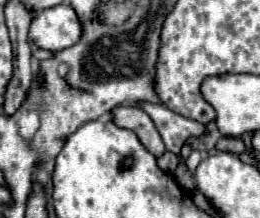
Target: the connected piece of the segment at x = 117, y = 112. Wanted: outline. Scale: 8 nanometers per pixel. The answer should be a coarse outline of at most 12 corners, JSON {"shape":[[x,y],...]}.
{"shape":[[137,105],[111,109],[117,127],[131,129],[155,155],[165,153],[151,117]]}

